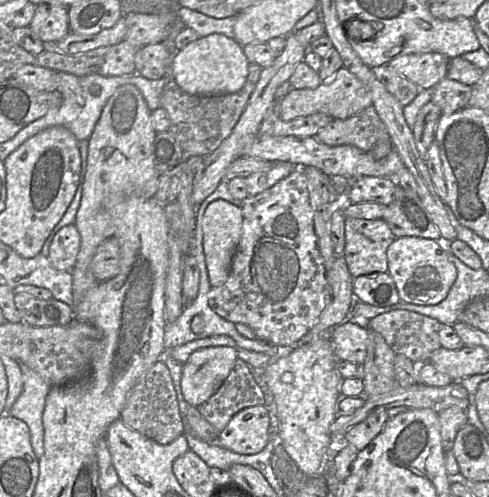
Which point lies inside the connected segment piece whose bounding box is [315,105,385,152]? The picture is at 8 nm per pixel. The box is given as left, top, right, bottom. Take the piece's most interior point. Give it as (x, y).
(362, 130)

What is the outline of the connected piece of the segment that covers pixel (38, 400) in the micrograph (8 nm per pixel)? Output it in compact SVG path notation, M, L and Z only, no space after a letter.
M21 366L23 390L9 411L9 415L26 423L37 459L44 453L43 411L50 386L36 372Z

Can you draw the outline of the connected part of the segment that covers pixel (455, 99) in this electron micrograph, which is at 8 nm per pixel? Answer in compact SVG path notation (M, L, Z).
M445 77L433 87L431 101L439 106L442 114L450 115L458 110L467 107L471 93L472 86Z

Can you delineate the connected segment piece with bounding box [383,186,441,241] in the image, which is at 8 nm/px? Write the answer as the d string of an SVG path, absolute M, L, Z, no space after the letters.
M400 186L396 187L395 199L385 209L383 219L388 224L396 238L413 236L436 241L441 237L440 231L433 223L418 194L415 192L406 192Z

